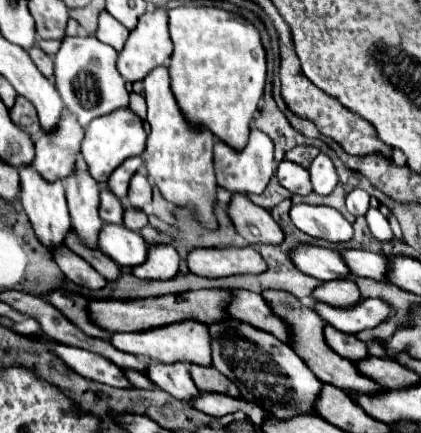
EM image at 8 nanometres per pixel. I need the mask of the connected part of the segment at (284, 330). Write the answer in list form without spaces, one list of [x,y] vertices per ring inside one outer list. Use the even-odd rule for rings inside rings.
[[[232,290],[232,302],[228,306],[228,314],[240,322],[248,322],[250,326],[264,330],[272,336],[276,336],[280,342],[290,344],[290,326],[272,312],[272,308],[266,304],[266,300],[260,294],[252,294],[248,290]]]

